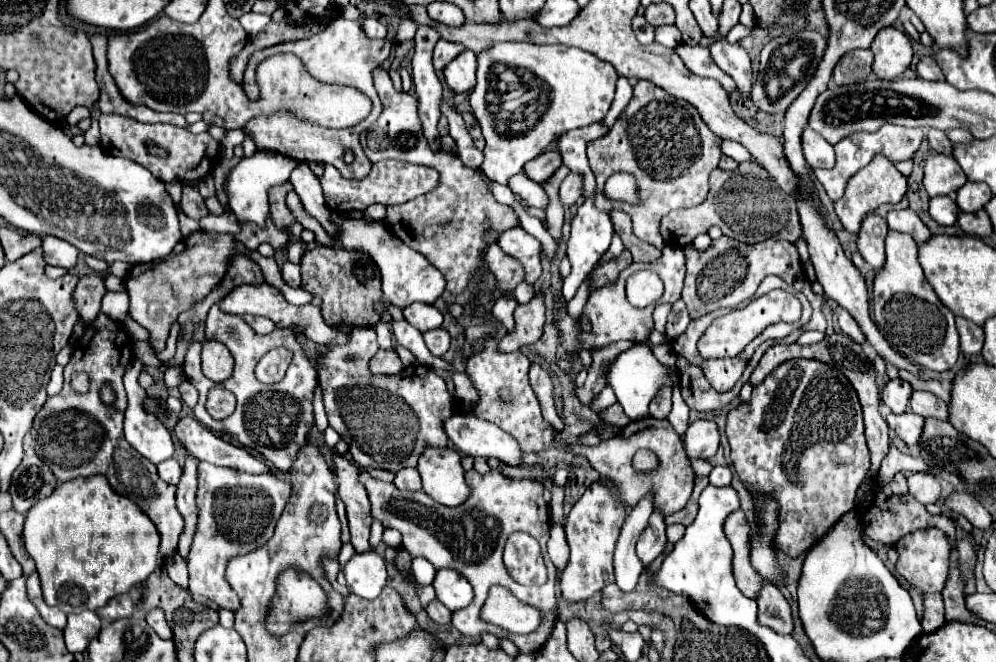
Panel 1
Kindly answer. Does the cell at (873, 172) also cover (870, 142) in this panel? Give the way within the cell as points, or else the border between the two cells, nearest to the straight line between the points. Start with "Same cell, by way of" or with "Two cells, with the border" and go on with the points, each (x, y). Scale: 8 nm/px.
Two cells, with the border (835, 202), (844, 196), (845, 186), (850, 177), (853, 177), (862, 167), (873, 161), (875, 156), (884, 156), (887, 157), (887, 160), (895, 162)

